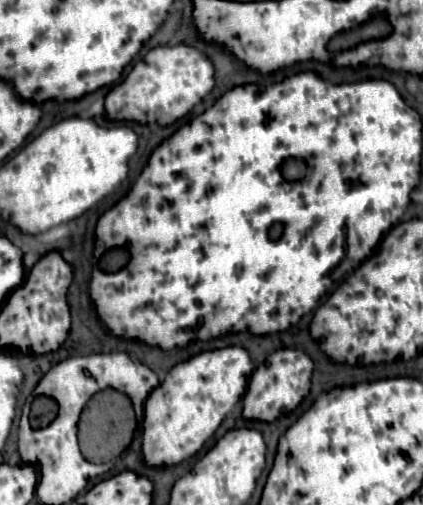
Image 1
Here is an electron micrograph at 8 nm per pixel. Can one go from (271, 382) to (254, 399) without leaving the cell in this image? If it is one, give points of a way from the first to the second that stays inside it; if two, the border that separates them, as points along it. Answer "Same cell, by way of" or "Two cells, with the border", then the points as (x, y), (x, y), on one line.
Same cell, by way of (262, 382), (253, 398)

